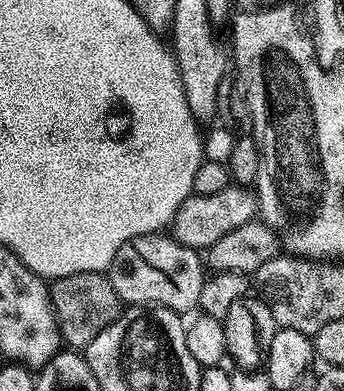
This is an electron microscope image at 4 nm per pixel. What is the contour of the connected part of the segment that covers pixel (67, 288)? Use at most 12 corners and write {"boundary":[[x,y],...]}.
{"boundary":[[104,273],[55,278],[48,300],[76,351],[120,318]]}

